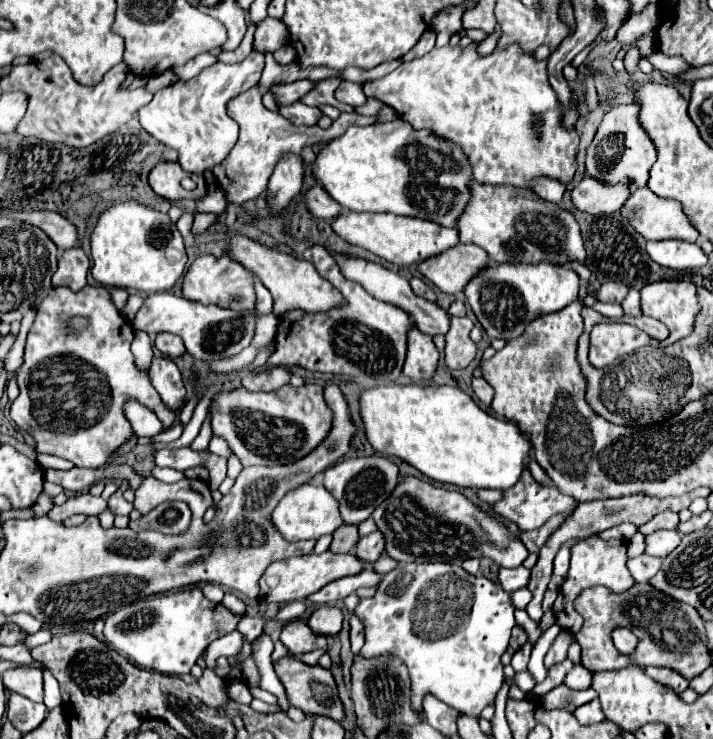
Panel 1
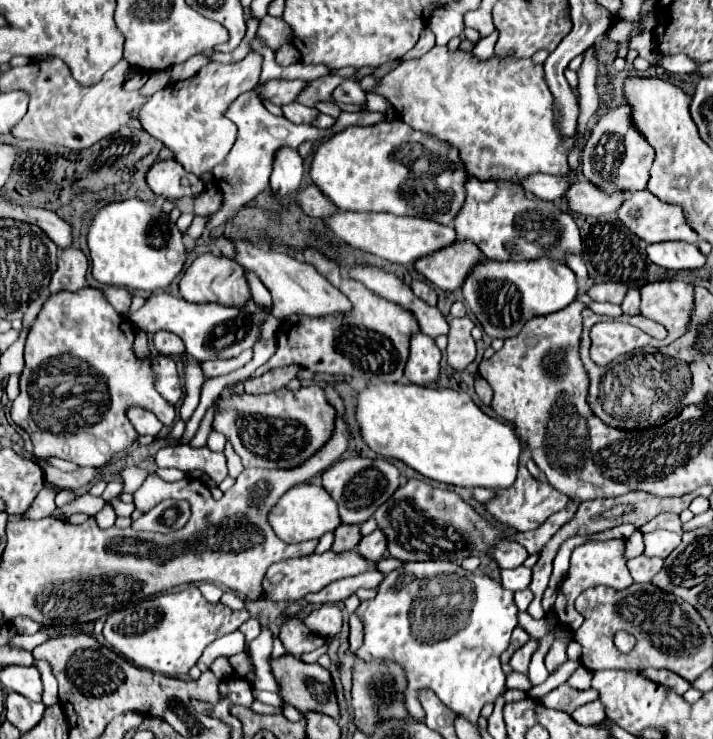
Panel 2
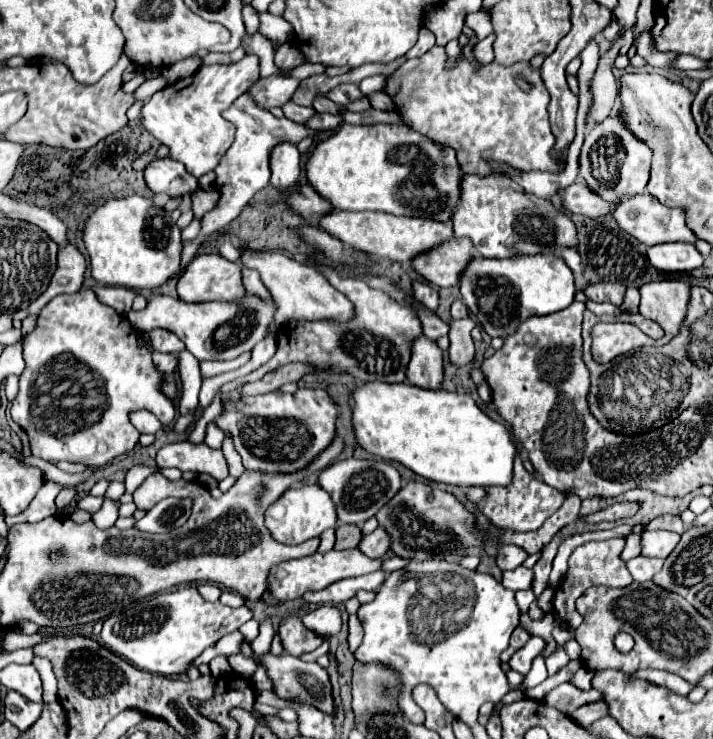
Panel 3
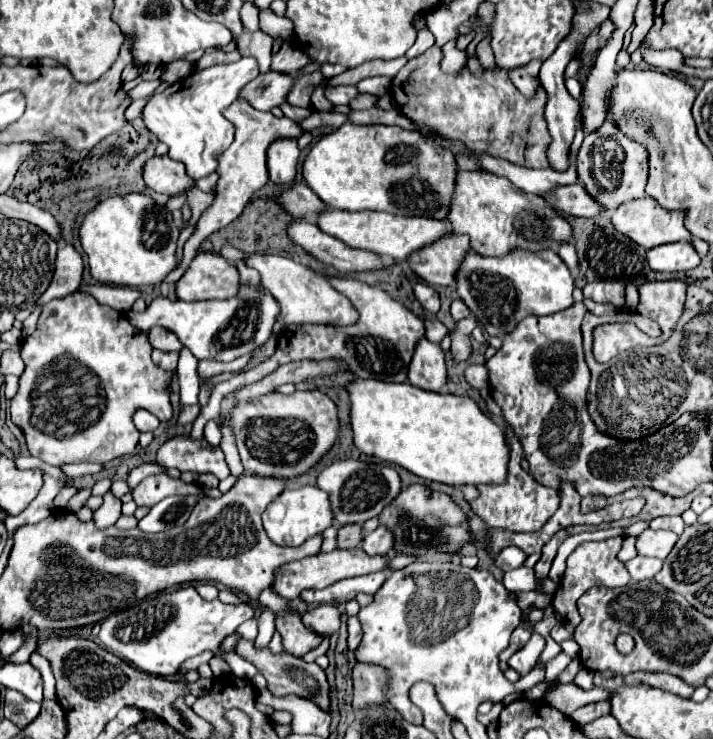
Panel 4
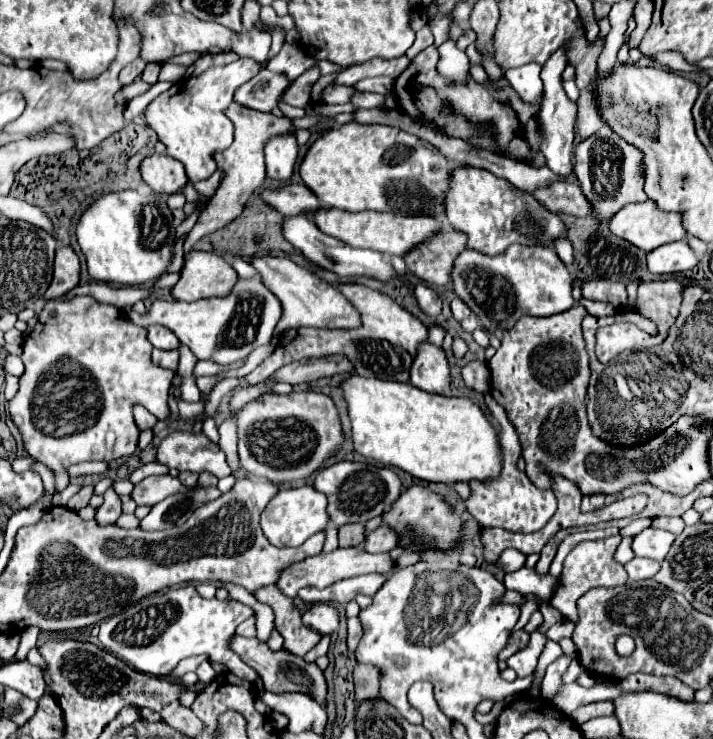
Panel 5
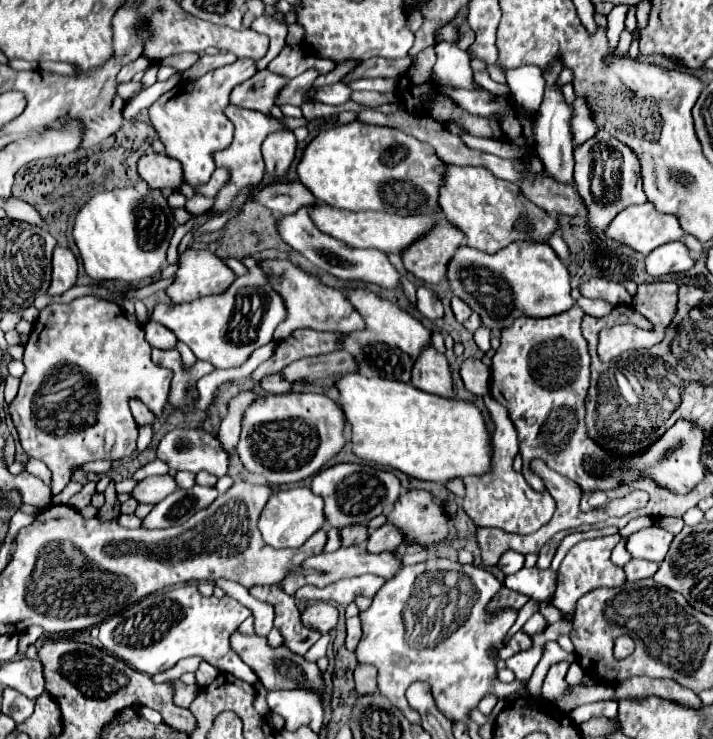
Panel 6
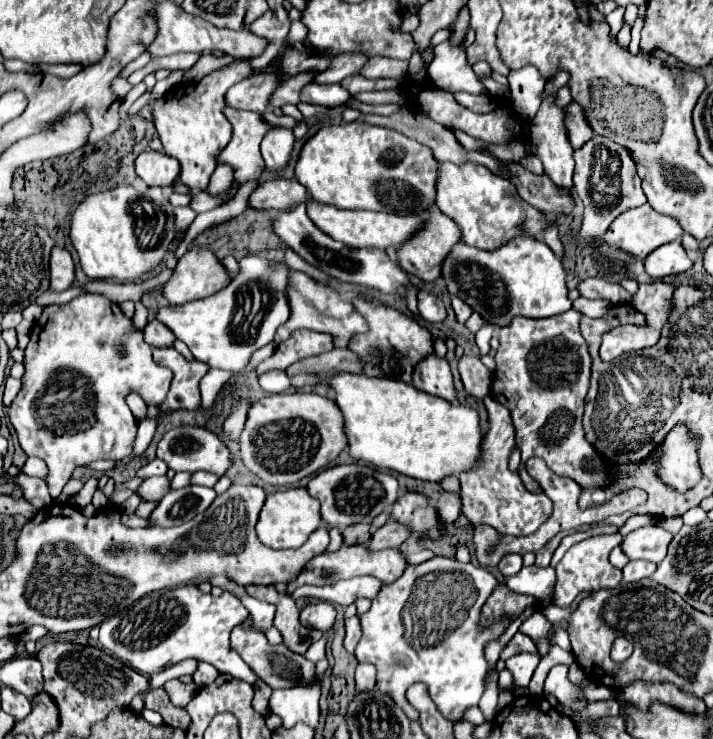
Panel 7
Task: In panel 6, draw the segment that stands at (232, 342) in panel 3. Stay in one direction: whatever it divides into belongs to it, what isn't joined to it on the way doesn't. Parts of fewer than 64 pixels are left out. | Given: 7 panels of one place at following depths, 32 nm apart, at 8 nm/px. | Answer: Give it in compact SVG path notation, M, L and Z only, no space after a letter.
M250 256L242 264L248 272L238 276L228 290L188 304L158 304L152 312L152 320L170 328L198 360L210 362L214 368L240 368L256 348L272 342L272 334L286 314L282 296L270 276L262 272L262 260Z

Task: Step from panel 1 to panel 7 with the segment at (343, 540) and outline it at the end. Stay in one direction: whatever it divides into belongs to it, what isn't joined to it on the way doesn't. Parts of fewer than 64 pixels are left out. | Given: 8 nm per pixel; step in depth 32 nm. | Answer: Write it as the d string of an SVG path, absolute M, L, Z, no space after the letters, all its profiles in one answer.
M352 524L344 530L344 544L366 544L370 538L370 524Z

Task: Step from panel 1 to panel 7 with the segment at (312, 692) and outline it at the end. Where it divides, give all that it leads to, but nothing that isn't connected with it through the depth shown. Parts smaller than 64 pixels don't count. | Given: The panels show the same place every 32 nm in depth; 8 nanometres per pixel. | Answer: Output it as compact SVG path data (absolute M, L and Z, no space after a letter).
M238 624L238 626L232 630L230 644L232 644L232 648L240 654L240 658L254 670L254 674L256 674L258 678L262 678L266 684L270 684L272 688L292 688L292 686L300 686L300 684L312 682L314 664L312 664L310 660L306 660L304 656L290 652L284 644L272 646L272 644L266 640L266 636L264 636L256 626L248 626L248 628L246 628L244 624Z

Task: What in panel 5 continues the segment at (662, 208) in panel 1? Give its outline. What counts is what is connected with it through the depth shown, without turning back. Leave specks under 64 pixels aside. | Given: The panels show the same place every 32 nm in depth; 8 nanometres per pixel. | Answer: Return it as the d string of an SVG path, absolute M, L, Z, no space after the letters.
M652 200L640 204L626 204L610 220L610 232L622 240L628 240L632 246L644 252L686 238L680 214L662 212Z

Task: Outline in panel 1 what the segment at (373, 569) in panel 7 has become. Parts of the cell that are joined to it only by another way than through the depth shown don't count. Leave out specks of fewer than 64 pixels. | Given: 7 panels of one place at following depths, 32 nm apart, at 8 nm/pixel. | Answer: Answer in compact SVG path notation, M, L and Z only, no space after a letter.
M326 550L324 554L308 554L300 558L286 558L272 562L268 570L264 572L260 580L260 600L266 602L292 602L292 600L304 600L308 594L318 592L326 584L344 578L344 576L354 576L364 570L364 562L354 556L354 554L334 554Z

